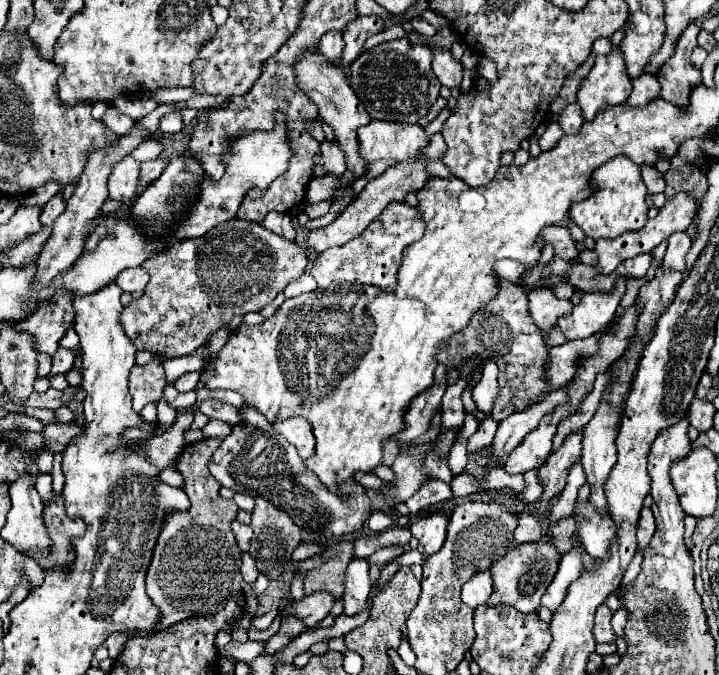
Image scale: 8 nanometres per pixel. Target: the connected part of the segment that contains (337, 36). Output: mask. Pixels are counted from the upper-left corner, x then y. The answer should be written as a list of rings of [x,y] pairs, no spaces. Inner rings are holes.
[[[326,32],[322,38],[320,38],[320,52],[328,58],[328,60],[338,60],[342,56],[342,50],[344,50],[344,40],[342,40],[342,34],[340,32]]]

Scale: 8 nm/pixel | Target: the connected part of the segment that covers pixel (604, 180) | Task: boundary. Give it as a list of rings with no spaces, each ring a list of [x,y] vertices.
[[[618,156],[610,162],[606,162],[604,166],[600,166],[594,176],[592,182],[596,182],[596,190],[590,198],[582,200],[582,202],[574,202],[570,206],[570,218],[584,230],[584,234],[592,240],[600,240],[600,238],[616,238],[624,232],[630,230],[640,230],[646,224],[646,186],[642,182],[640,176],[640,168],[624,158]]]

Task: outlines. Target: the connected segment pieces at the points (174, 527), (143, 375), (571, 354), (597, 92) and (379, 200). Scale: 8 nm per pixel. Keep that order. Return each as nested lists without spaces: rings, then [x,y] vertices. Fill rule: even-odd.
[[[220,438],[200,440],[188,444],[176,460],[176,470],[186,480],[184,492],[188,494],[192,506],[188,512],[168,514],[146,574],[146,590],[162,612],[160,624],[164,628],[170,628],[186,618],[216,614],[226,606],[226,600],[232,594],[240,594],[246,588],[250,590],[240,576],[242,552],[230,530],[232,520],[236,520],[238,506],[234,500],[220,498],[220,482],[208,472],[208,460],[218,446]]]
[[[154,356],[146,366],[134,366],[130,372],[130,394],[134,400],[134,410],[140,412],[148,402],[158,402],[166,386],[166,376],[162,362],[166,356]]]
[[[596,334],[584,340],[572,340],[562,346],[550,348],[548,380],[552,380],[552,388],[558,388],[558,384],[568,384],[568,380],[572,380],[578,368],[578,360],[598,352],[600,336],[602,334]]]
[[[614,50],[606,56],[596,56],[592,70],[582,80],[576,94],[584,120],[594,120],[598,110],[606,104],[622,104],[628,100],[632,84],[624,68],[622,52]]]
[[[434,134],[434,136],[430,138],[430,144],[424,148],[424,156],[426,156],[426,158],[414,160],[414,162],[402,162],[402,164],[398,164],[398,166],[394,166],[394,168],[388,168],[382,176],[370,180],[370,182],[364,186],[364,190],[360,192],[360,196],[356,198],[356,202],[352,202],[332,224],[328,224],[328,226],[324,226],[324,228],[320,228],[320,230],[312,230],[312,232],[310,232],[308,246],[314,248],[316,252],[324,252],[324,250],[330,248],[330,246],[342,246],[342,244],[346,244],[348,240],[360,236],[360,232],[364,232],[364,228],[382,212],[382,208],[386,208],[386,206],[392,204],[392,202],[402,202],[408,192],[418,192],[420,188],[424,188],[424,184],[426,184],[428,178],[430,178],[428,172],[426,172],[426,168],[424,168],[426,162],[428,162],[428,160],[438,160],[438,158],[442,158],[442,156],[444,156],[444,150],[446,150],[446,144],[444,144],[442,134]]]

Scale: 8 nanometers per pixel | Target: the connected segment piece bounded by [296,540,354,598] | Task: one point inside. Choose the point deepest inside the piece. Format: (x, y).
(325, 572)

